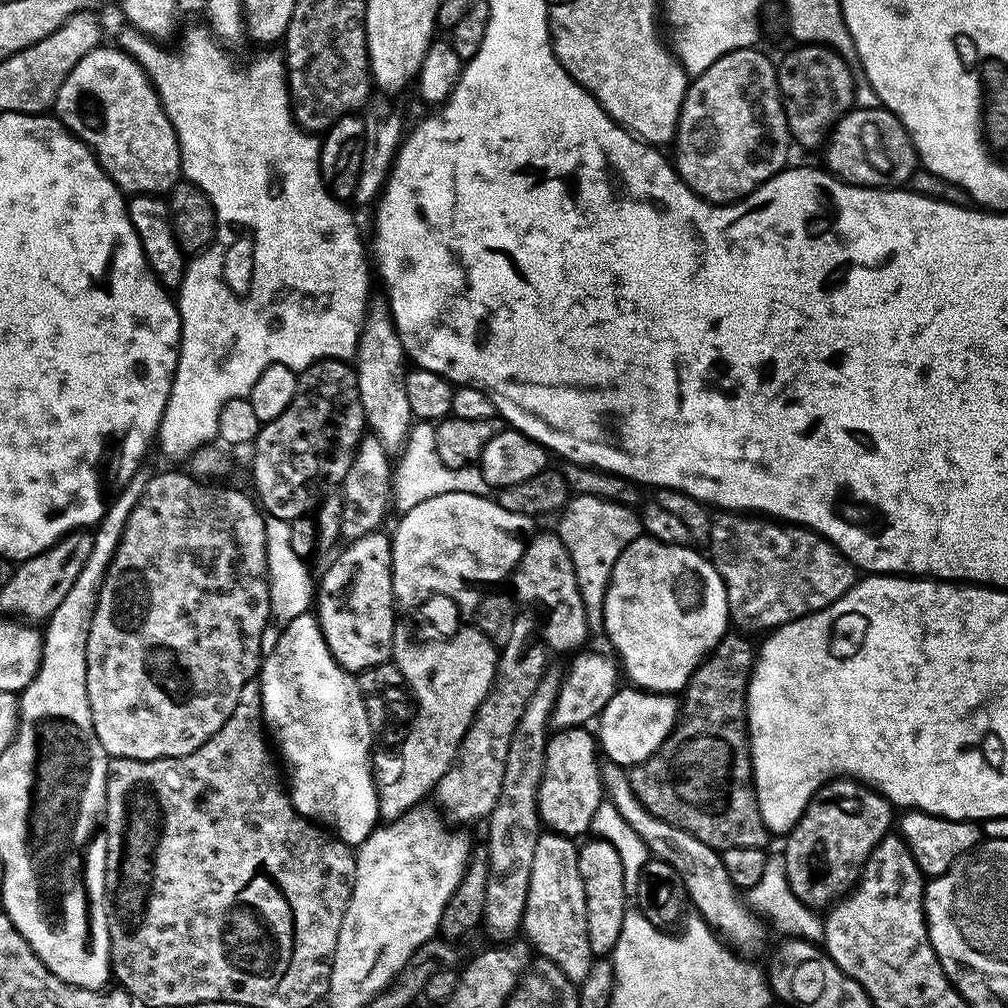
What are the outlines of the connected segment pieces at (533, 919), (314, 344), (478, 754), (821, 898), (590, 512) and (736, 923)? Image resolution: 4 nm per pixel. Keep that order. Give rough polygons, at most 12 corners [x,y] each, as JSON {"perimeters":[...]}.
{"perimeters":[[[541,831],[522,932],[582,984],[594,957],[573,837]],[[127,30],[210,198],[158,444],[351,361],[366,244],[283,59]],[[517,615],[492,689],[435,803],[453,825],[498,802],[510,740],[549,649]],[[851,778],[787,833],[786,878],[824,910],[856,886],[894,805]],[[573,495],[558,535],[593,633],[622,550],[641,535],[627,504]],[[605,759],[606,800],[655,859],[670,862],[699,919],[755,957],[765,921],[721,853],[638,802],[625,765]]]}

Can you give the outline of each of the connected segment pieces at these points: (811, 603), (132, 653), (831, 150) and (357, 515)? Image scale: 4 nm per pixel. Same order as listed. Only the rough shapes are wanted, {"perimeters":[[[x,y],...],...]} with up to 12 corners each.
{"perimeters":[[[720,510],[707,543],[731,623],[764,634],[858,569],[802,524]],[[149,475],[86,642],[112,758],[198,750],[262,667],[265,513]],[[886,107],[831,127],[823,167],[848,184],[900,188],[916,147]],[[365,435],[342,485],[341,534],[377,531],[394,504],[390,450]]]}

